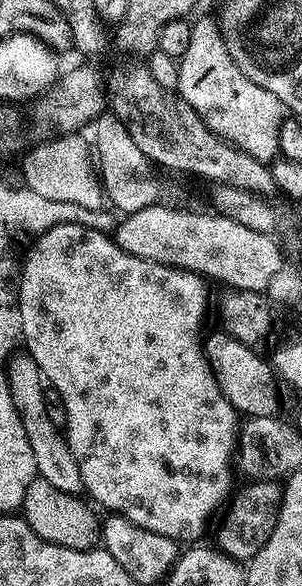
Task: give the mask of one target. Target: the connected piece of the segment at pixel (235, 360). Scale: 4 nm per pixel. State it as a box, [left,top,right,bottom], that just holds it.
[202,329,279,419]

